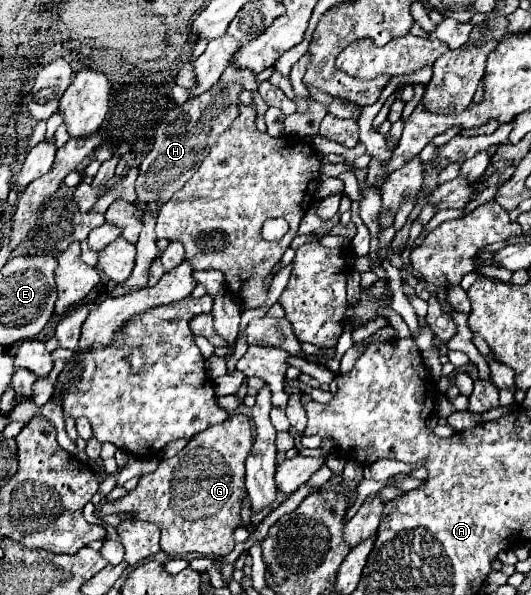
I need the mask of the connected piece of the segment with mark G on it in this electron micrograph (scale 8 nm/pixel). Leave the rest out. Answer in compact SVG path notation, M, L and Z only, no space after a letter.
M233 413L223 423L211 425L197 433L189 443L171 459L163 459L157 471L139 479L139 485L121 499L101 503L101 515L115 515L121 519L139 519L155 523L161 529L161 549L167 555L201 553L209 557L223 557L233 551L233 529L241 521L241 501L245 499L245 459L253 445L251 421L243 413Z

